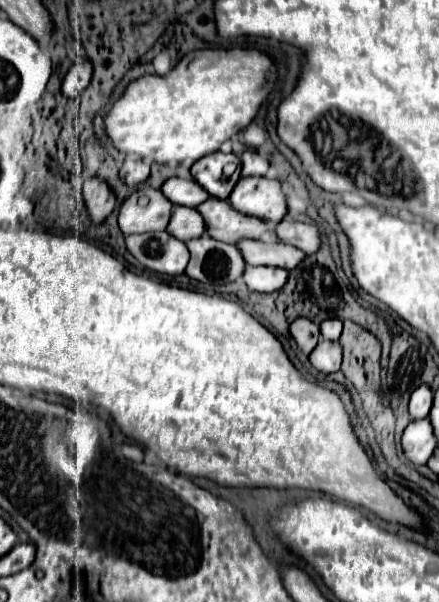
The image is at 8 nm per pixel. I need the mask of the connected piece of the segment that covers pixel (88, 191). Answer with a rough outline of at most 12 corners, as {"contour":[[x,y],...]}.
{"contour":[[98,177],[84,181],[84,203],[92,223],[102,223],[116,197]]}

